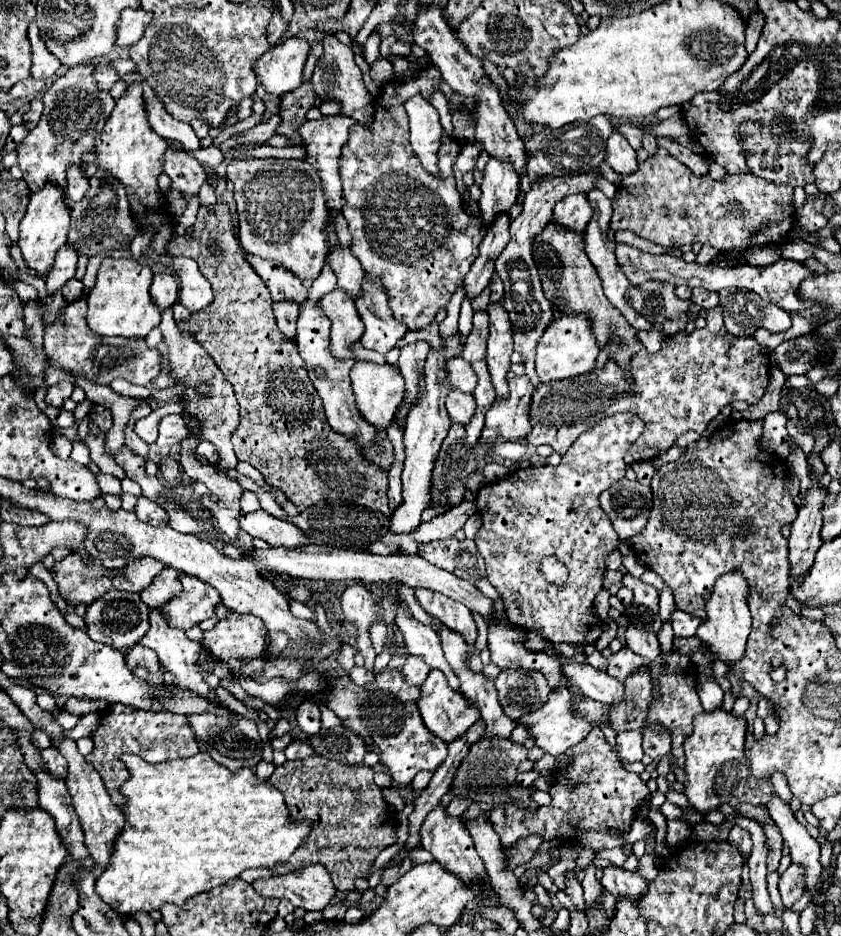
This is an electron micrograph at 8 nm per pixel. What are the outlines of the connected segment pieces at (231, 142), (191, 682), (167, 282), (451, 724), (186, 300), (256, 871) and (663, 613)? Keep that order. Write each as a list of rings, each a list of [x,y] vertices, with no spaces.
[[[273,116],[265,124],[257,124],[251,130],[245,130],[245,132],[241,132],[237,136],[231,136],[219,148],[221,148],[221,152],[229,152],[231,148],[237,148],[237,146],[243,146],[243,144],[265,144],[273,136],[277,124],[279,124],[279,116]]]
[[[157,608],[151,610],[151,628],[149,628],[149,632],[147,632],[147,634],[141,638],[141,642],[137,642],[137,644],[145,646],[145,648],[153,648],[153,650],[157,652],[157,656],[159,656],[161,666],[163,666],[167,672],[173,674],[171,694],[175,694],[177,690],[189,690],[189,692],[201,694],[201,696],[215,696],[215,690],[207,686],[207,682],[201,678],[197,666],[195,666],[195,664],[197,664],[197,658],[199,658],[199,654],[201,654],[201,646],[199,646],[197,642],[191,642],[191,640],[185,636],[183,630],[171,628],[171,626],[163,620],[163,616],[161,616],[161,612],[159,612]]]
[[[167,272],[155,274],[153,284],[151,284],[151,298],[161,312],[171,308],[177,302],[177,282],[175,282],[175,278]]]
[[[433,670],[425,684],[421,684],[421,696],[417,700],[417,708],[421,712],[421,718],[423,718],[423,724],[435,734],[439,736],[441,740],[445,742],[453,742],[457,738],[461,738],[477,720],[479,720],[479,714],[473,706],[467,706],[467,700],[463,700],[463,696],[459,692],[453,692],[447,684],[447,678],[445,674],[441,674],[439,670]]]
[[[171,258],[169,272],[179,278],[179,302],[191,312],[205,310],[213,300],[211,284],[205,276],[201,276],[197,262],[189,258]]]
[[[251,868],[243,871],[239,878],[243,881],[251,884],[253,880],[256,880],[257,878],[266,878],[269,876],[273,876],[275,872],[273,872],[270,868]]]
[[[663,586],[663,590],[659,592],[659,616],[665,621],[671,617],[673,610],[675,610],[673,592],[669,586]]]

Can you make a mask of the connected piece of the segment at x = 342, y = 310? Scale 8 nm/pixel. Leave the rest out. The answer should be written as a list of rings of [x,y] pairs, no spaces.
[[[343,290],[329,292],[319,306],[331,318],[331,350],[337,360],[357,360],[351,352],[351,344],[363,334],[363,322],[355,310],[353,300]]]

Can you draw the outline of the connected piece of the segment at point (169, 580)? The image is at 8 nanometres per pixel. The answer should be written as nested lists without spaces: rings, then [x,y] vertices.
[[[163,568],[159,578],[151,582],[151,586],[147,586],[143,590],[143,594],[139,592],[141,600],[147,604],[147,606],[161,606],[165,604],[165,600],[171,600],[173,594],[177,594],[181,590],[181,584],[177,582],[179,578],[179,572],[173,570],[173,568]]]

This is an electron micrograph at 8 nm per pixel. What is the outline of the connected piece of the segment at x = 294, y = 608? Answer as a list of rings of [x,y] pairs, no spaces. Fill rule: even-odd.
[[[291,602],[291,612],[293,612],[295,616],[299,616],[299,618],[315,620],[315,612],[313,612],[313,608],[309,608],[309,606],[301,604],[301,602]]]

